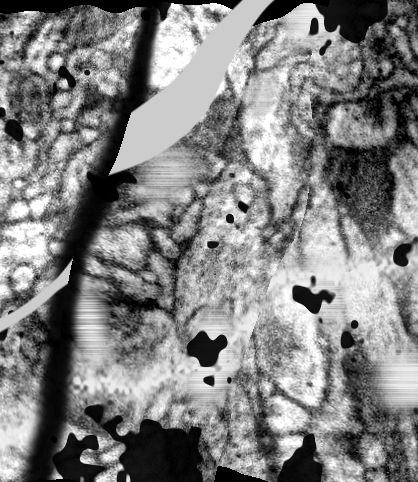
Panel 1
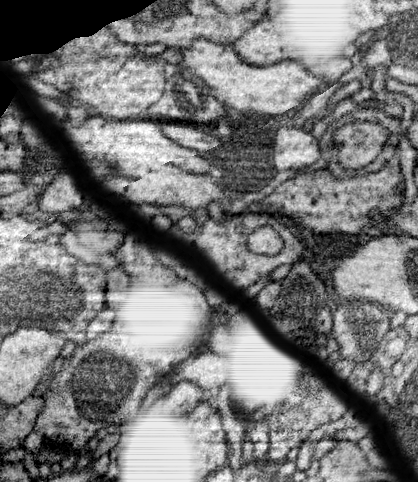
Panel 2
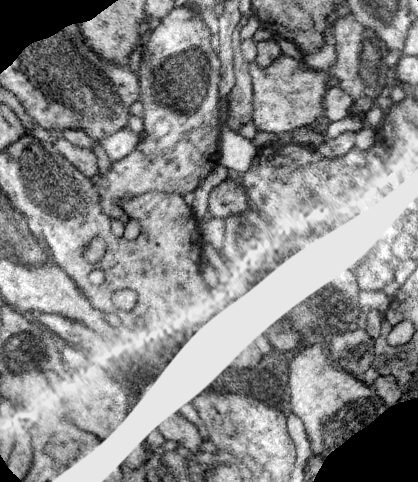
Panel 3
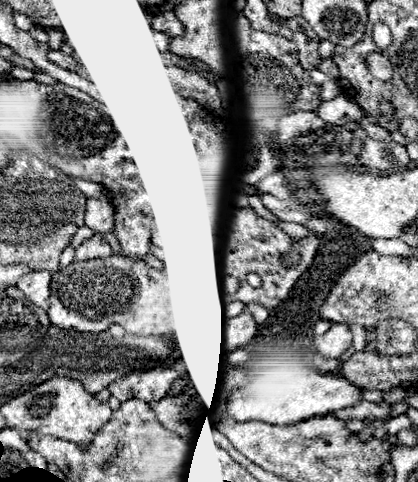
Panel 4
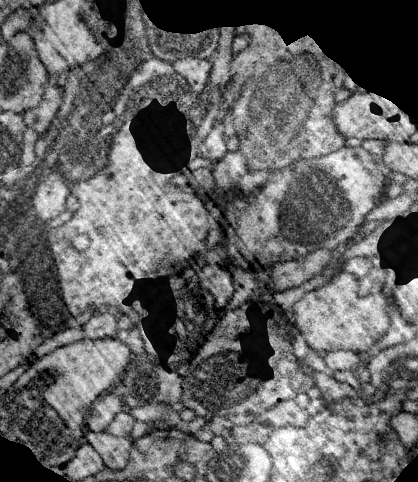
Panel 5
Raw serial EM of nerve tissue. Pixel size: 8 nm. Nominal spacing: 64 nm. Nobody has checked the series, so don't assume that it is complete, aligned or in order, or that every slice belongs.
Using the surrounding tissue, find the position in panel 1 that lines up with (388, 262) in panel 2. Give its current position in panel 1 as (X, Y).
(175, 49)

